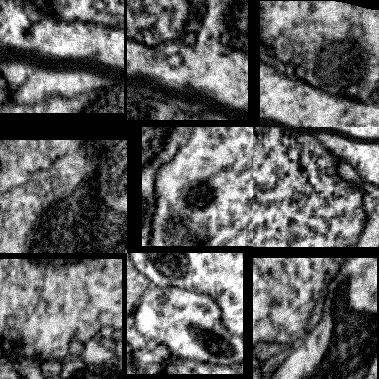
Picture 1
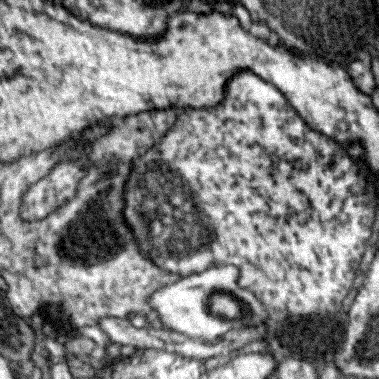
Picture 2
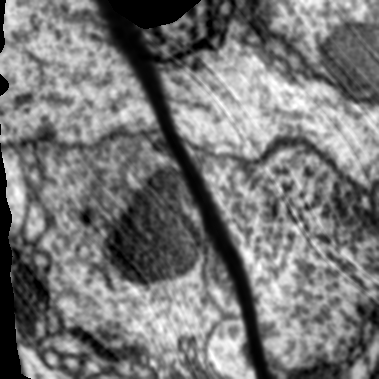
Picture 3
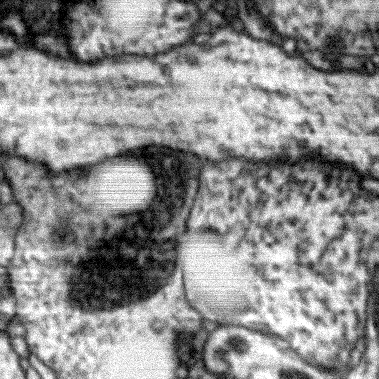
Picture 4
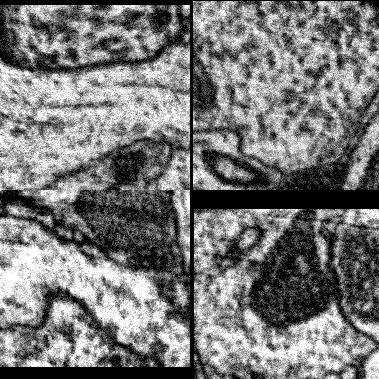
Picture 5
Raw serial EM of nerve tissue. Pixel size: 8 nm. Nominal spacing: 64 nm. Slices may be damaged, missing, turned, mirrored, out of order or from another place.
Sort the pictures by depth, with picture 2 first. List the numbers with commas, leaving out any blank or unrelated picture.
2, 5, 3, 1, 4

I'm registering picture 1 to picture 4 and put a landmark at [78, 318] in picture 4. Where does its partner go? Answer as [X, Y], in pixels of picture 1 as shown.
[27, 273]

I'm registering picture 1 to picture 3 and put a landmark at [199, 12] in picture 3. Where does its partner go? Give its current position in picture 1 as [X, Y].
[179, 6]

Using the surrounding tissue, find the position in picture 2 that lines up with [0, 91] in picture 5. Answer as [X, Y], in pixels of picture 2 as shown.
[18, 29]

